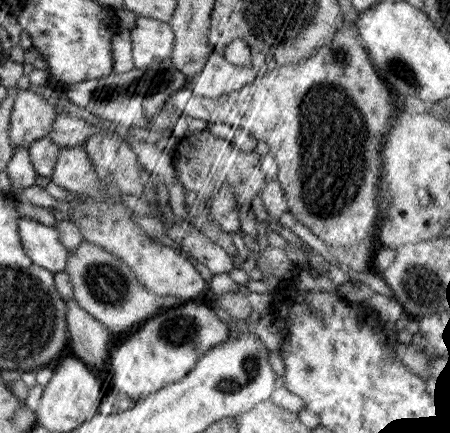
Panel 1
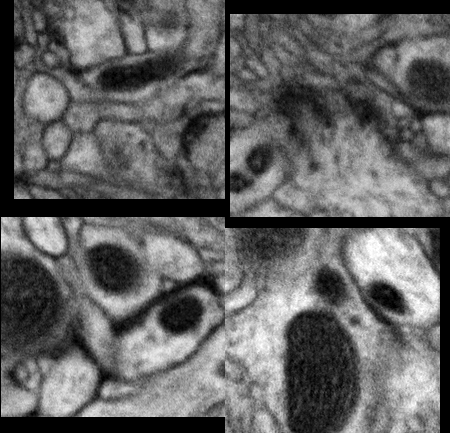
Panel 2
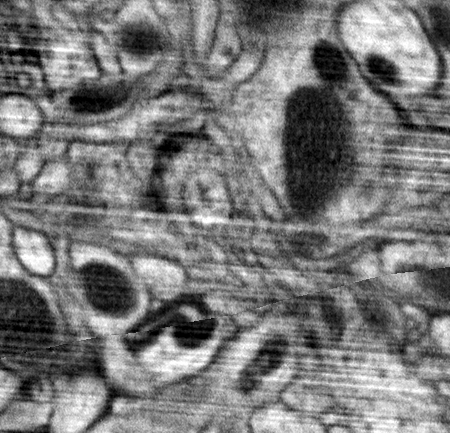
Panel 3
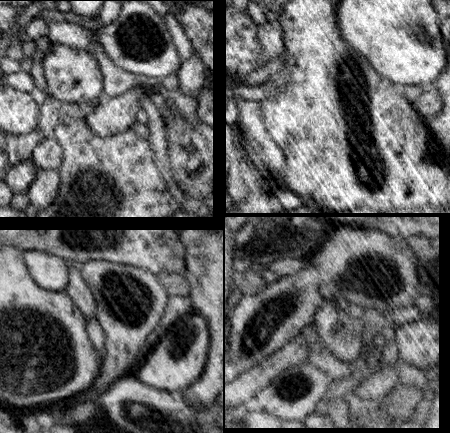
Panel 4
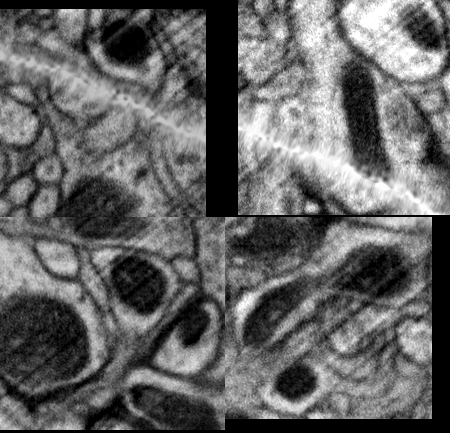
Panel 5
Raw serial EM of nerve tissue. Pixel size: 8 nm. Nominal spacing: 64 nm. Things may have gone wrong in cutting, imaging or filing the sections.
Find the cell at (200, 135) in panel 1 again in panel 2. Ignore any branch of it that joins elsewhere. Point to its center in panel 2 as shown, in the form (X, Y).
(208, 140)

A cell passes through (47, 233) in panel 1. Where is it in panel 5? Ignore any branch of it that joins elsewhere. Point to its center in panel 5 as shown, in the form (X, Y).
(61, 259)

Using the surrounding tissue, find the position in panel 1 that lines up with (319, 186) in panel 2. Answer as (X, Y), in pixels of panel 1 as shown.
(315, 389)

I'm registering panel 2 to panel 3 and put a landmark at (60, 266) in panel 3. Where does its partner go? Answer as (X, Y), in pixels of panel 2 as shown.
(72, 248)

